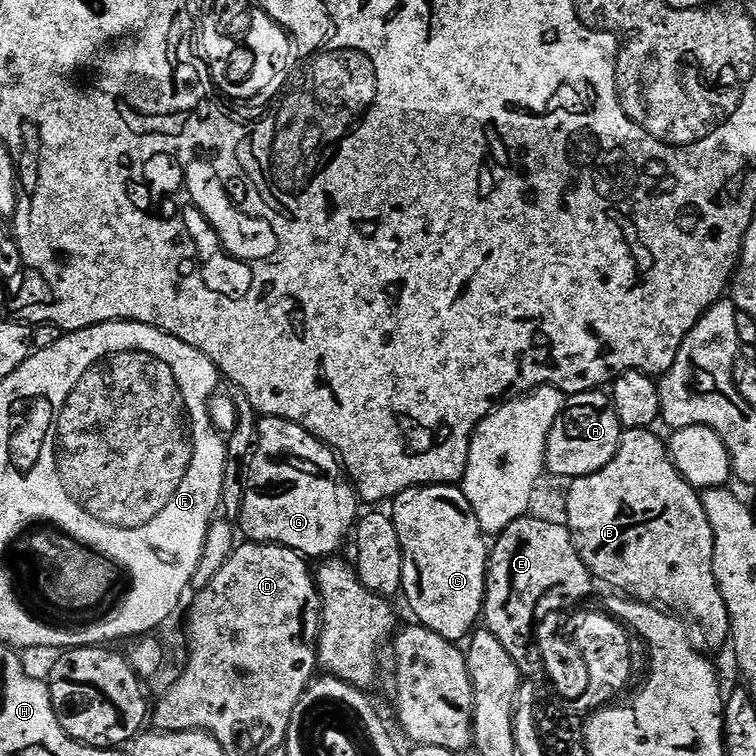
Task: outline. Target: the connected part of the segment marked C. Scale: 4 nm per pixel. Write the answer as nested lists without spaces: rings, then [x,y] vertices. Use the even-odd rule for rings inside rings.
[[[426,484],[415,488],[408,488],[391,501],[390,515],[394,526],[398,530],[398,542],[402,542],[402,596],[403,599],[408,599],[409,610],[420,619],[417,621],[423,627],[434,630],[434,634],[438,634],[442,638],[453,642],[467,641],[477,627],[478,621],[476,619],[481,619],[484,611],[484,589],[488,586],[490,544],[484,535],[482,526],[478,526],[478,518],[474,518],[474,510],[470,506],[470,502],[466,502],[466,494],[463,487],[451,484]]]

